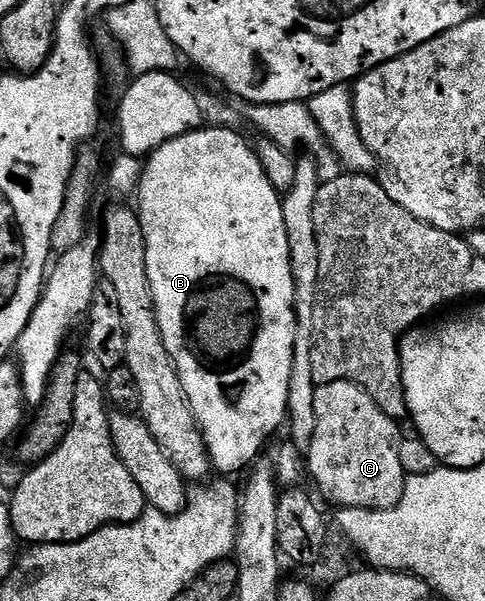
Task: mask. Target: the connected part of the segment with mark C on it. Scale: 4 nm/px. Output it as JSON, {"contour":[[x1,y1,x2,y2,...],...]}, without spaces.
{"contour":[[327,382,320,385,315,394,315,434,309,439,307,449,307,472,313,475,317,488,341,508,394,508,403,498,406,475,399,462,399,446,403,439,398,421,393,420,374,402,373,396,367,394,358,384]]}

